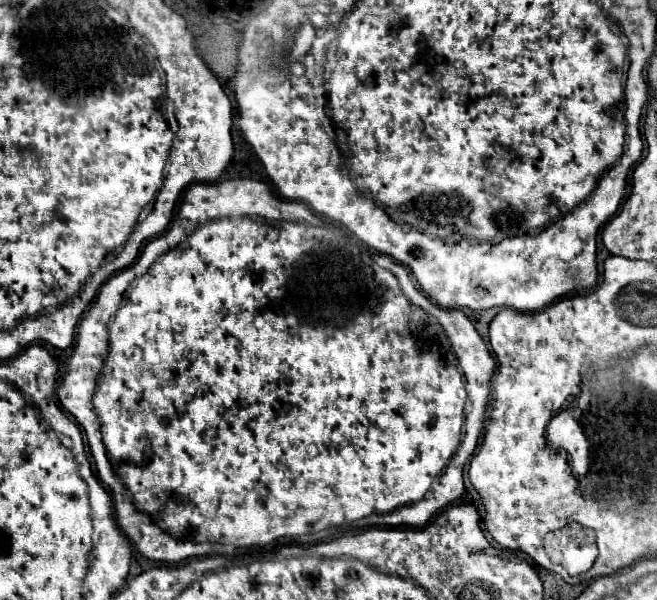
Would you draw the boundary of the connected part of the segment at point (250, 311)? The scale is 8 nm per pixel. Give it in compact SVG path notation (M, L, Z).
M228 179L228 181L218 181L212 185L192 183L186 189L184 197L192 197L198 201L198 215L196 215L196 211L184 213L184 209L180 207L172 225L166 229L166 233L162 233L162 237L148 241L144 245L140 257L136 259L136 263L132 263L128 269L112 275L100 287L92 307L88 309L88 313L84 315L84 319L78 325L76 347L74 347L72 359L68 361L68 371L62 381L62 387L58 387L58 402L61 409L65 413L70 413L84 427L88 447L90 447L90 457L96 467L96 475L104 483L104 487L108 487L112 493L118 527L130 537L130 541L138 547L138 551L144 557L148 557L152 561L176 565L190 557L204 557L204 555L226 551L226 549L222 549L222 545L214 545L214 543L228 543L228 545L236 545L236 547L268 545L270 541L276 541L280 537L318 533L326 527L348 525L362 517L364 519L360 523L372 525L372 527L380 527L380 525L424 527L424 525L428 525L428 521L434 517L434 513L438 513L440 509L444 509L448 503L456 501L464 493L464 483L462 483L464 465L470 459L470 455L474 453L474 449L477 448L482 427L486 423L486 407L492 397L490 379L494 375L496 361L492 359L486 343L476 333L470 319L460 309L444 309L444 307L436 305L428 295L424 295L412 283L412 277L406 271L406 267L400 263L394 263L390 257L378 255L376 257L376 263L380 265L378 267L374 263L374 259L370 257L370 253L366 253L368 245L364 245L356 237L350 237L352 233L348 233L346 229L332 227L332 225L330 227L312 227L312 225L320 225L320 219L316 215L312 217L312 211L306 203L288 201L288 199L280 201L276 195L272 195L270 185L266 185L262 181Z

